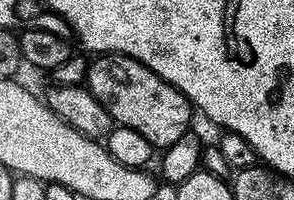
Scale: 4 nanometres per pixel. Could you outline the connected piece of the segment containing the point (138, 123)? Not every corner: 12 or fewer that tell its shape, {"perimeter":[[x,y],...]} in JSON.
{"perimeter":[[111,54],[84,83],[117,126],[156,149],[191,130],[192,104],[140,60]]}

